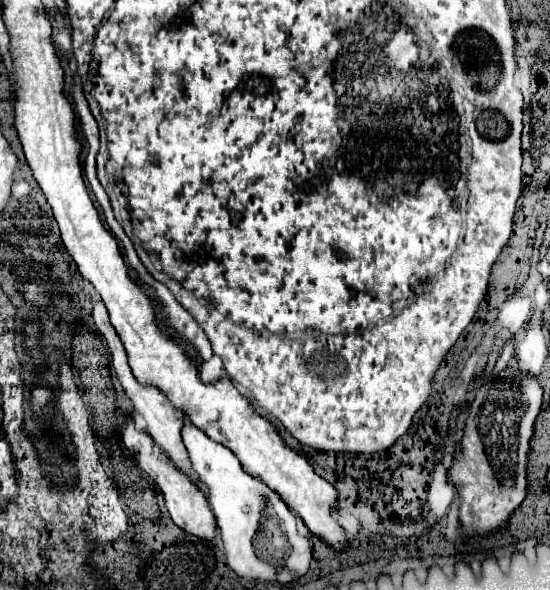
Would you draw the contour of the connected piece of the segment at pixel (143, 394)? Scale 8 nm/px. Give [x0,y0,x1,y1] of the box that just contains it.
[93,295,199,483]

